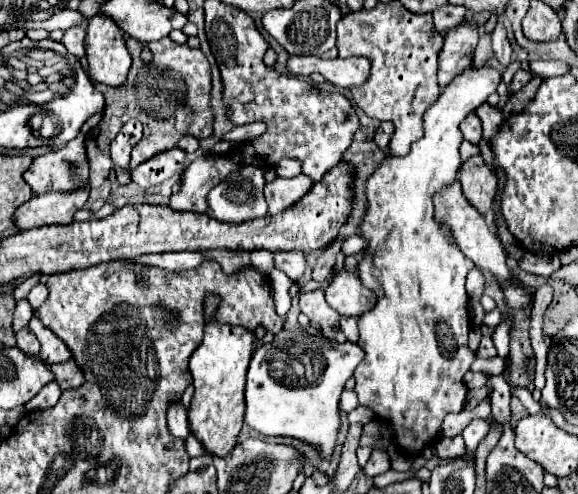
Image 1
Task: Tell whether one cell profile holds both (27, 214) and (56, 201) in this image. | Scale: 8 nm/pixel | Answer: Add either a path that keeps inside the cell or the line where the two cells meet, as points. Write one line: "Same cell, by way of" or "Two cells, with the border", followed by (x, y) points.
Same cell, by way of (44, 212)

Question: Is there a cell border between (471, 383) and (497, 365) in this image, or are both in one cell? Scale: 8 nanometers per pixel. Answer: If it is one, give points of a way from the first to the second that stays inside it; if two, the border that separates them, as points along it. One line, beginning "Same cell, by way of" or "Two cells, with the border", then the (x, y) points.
Two cells, with the border (470, 370), (479, 371), (485, 373), (486, 375), (489, 375)

